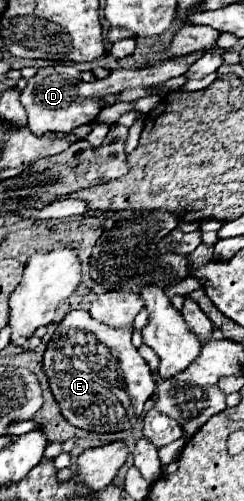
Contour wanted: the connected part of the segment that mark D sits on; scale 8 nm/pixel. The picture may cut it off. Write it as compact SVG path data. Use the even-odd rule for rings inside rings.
M194 52L182 58L166 60L166 62L156 62L154 66L146 66L140 70L114 70L110 72L108 78L96 80L92 84L86 84L80 80L80 72L72 64L56 64L48 68L40 68L34 78L28 80L28 86L22 90L20 100L22 106L28 112L28 128L32 130L34 136L44 136L46 132L70 132L76 126L90 124L98 116L98 100L110 92L122 92L126 88L136 88L136 86L156 86L160 82L166 82L174 76L180 76L188 72L188 68L204 54Z

